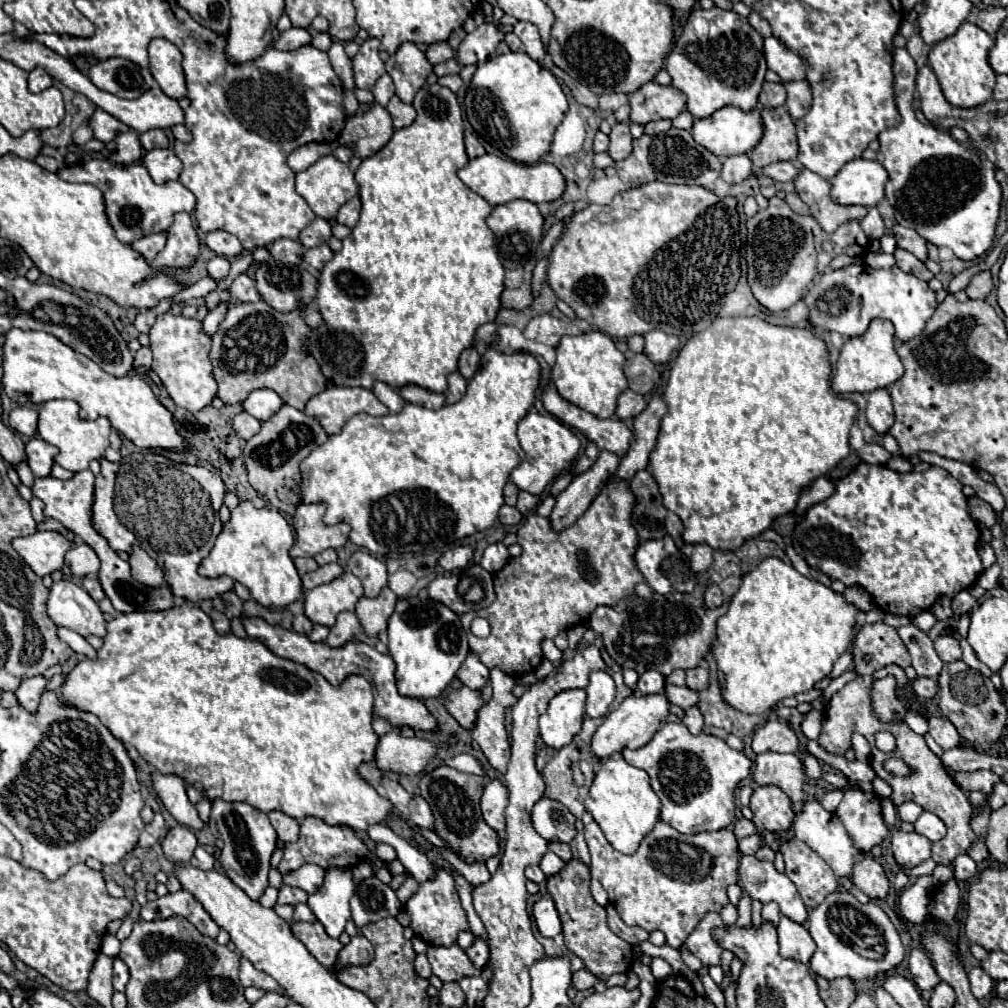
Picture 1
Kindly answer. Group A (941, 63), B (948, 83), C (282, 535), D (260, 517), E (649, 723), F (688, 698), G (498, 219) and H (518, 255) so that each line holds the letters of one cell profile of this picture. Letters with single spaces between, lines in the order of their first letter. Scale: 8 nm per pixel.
A B
C D
E
F
G H

